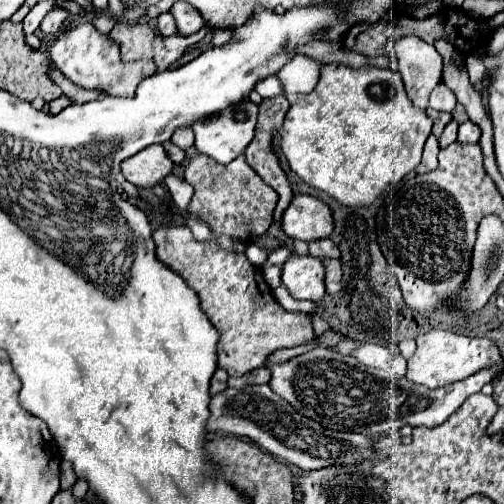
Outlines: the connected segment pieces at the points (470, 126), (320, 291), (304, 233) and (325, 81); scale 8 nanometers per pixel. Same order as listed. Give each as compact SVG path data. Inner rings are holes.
M465 121L459 125L459 137L457 137L459 143L479 143L479 137L481 137L481 129L475 123Z
M293 253L281 271L281 281L291 297L321 301L325 295L325 267L323 261L311 255Z
M297 193L293 195L289 207L283 211L281 229L291 239L325 239L333 231L331 209L317 197Z
M335 63L321 65L317 87L309 95L297 97L279 129L281 151L287 157L289 167L305 183L329 193L333 199L347 207L371 205L389 183L399 183L409 171L413 171L421 161L423 145L429 133L431 119L425 115L425 109L411 105L397 71L377 69L369 65L353 69Z

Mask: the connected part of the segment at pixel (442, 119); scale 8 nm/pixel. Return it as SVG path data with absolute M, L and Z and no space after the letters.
M427 109L427 115L433 119L433 135L439 137L443 127L453 119L451 113L441 113L441 111L433 111L433 109Z

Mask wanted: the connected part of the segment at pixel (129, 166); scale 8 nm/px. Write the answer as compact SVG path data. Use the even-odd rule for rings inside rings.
M151 145L121 163L123 177L137 187L155 187L171 171L173 161L167 157L163 145Z

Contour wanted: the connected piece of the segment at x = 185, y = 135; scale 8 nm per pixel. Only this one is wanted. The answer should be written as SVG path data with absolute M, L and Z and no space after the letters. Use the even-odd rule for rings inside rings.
M183 127L183 129L177 129L173 133L173 143L177 147L181 147L183 151L187 151L189 147L193 147L193 131L189 127Z

